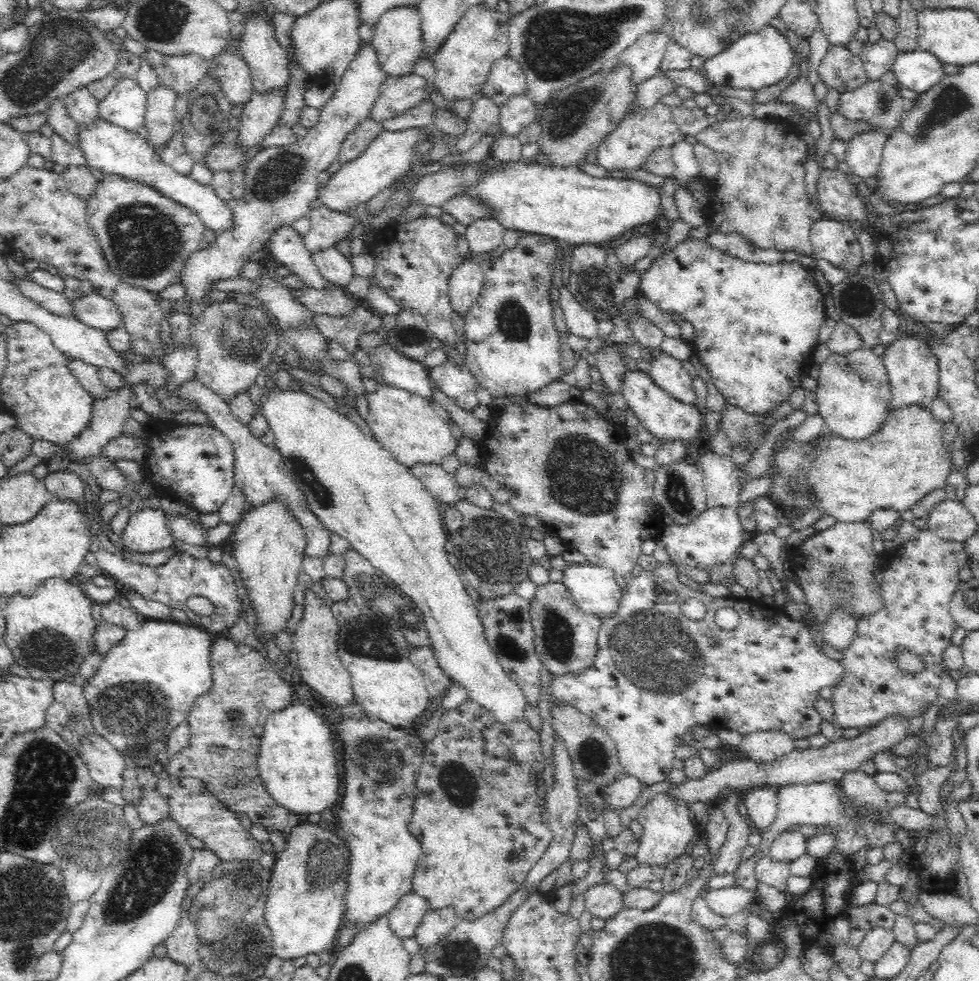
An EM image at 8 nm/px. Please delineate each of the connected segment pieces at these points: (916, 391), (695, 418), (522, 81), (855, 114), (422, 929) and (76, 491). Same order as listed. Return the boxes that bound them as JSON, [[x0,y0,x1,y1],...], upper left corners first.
[[882,334,939,409],[621,369,703,444],[477,58,527,107],[838,70,907,137],[414,905,459,950],[43,471,86,512]]

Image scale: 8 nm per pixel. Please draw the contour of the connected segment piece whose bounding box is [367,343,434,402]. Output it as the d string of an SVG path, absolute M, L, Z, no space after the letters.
M387 343L367 354L372 367L379 372L386 385L407 390L428 402L434 402L433 383L422 362L406 358Z

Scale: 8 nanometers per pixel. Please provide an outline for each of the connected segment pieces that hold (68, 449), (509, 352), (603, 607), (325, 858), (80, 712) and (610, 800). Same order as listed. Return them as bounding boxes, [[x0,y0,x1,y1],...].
[[56,384,131,464],[463,234,569,398],[562,563,622,618],[263,823,350,961],[45,682,96,752],[602,773,644,811]]

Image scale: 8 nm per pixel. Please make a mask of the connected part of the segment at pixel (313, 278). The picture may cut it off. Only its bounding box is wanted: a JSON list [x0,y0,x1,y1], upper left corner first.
[266,226,330,290]

